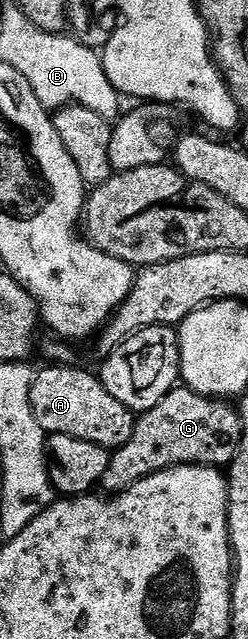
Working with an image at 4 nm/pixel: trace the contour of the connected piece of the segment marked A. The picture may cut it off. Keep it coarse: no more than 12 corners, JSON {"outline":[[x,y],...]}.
{"outline":[[45,365],[31,385],[35,421],[116,449],[134,412],[96,374]]}

